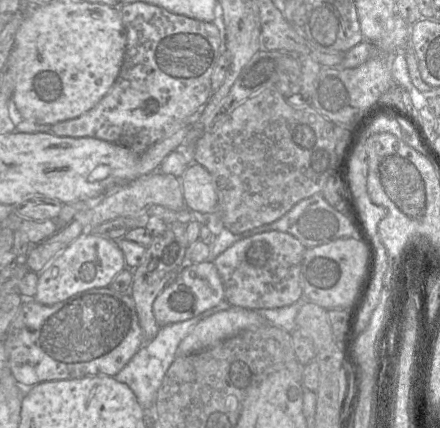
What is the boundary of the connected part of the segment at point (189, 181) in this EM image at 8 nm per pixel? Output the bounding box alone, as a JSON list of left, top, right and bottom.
[180,163,218,213]

